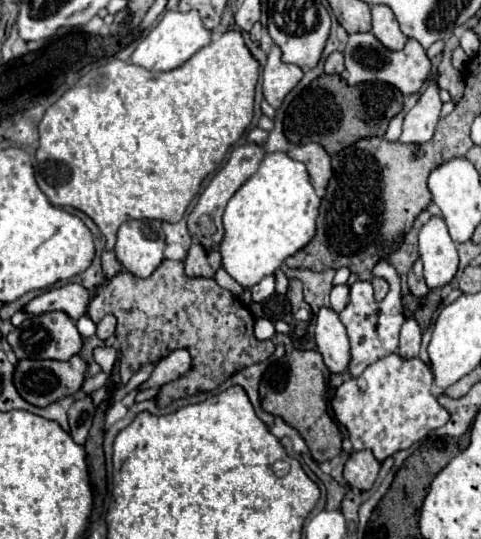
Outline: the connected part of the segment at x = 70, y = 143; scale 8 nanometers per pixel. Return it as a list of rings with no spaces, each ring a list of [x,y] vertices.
[[[227,31],[217,41],[209,43],[207,47],[199,49],[183,67],[177,67],[167,73],[153,73],[145,67],[113,59],[111,63],[91,69],[87,75],[83,75],[77,85],[73,85],[55,105],[51,105],[39,125],[39,149],[37,149],[37,179],[41,181],[39,187],[45,191],[49,201],[57,207],[75,207],[83,213],[87,213],[101,233],[106,237],[105,251],[111,251],[115,247],[115,233],[121,223],[131,219],[159,219],[167,223],[177,223],[185,215],[185,209],[189,207],[191,199],[199,193],[199,187],[203,179],[213,173],[227,155],[229,147],[239,141],[239,137],[245,133],[245,129],[251,125],[253,119],[253,99],[255,99],[255,85],[259,79],[259,61],[251,55],[247,49],[241,31]]]

